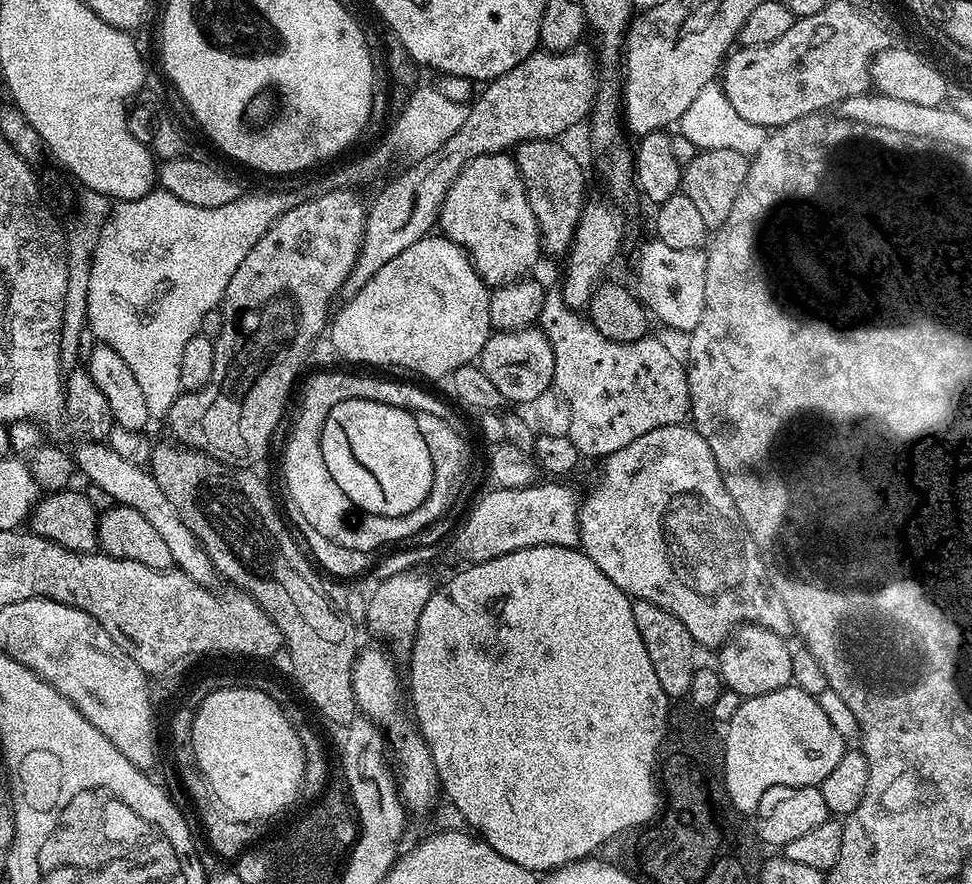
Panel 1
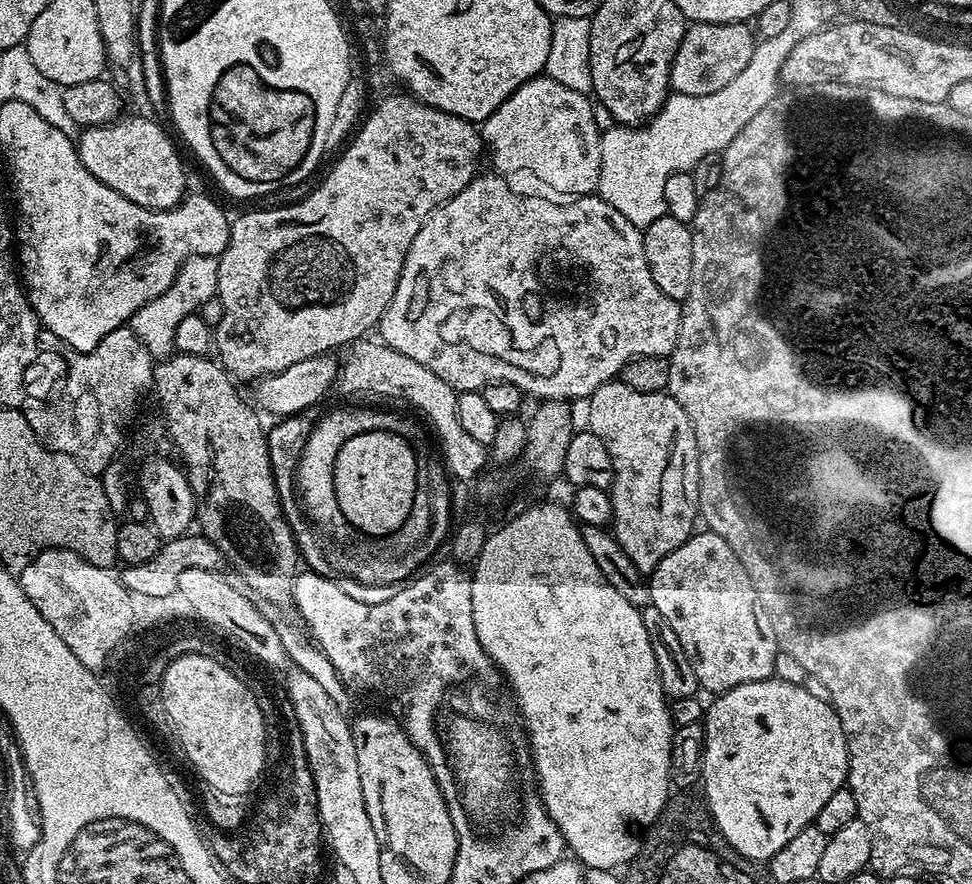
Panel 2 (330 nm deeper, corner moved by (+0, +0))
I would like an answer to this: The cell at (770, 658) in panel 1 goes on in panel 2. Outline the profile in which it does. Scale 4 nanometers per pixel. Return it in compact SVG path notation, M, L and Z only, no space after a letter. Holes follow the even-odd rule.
M697 531L686 542L682 542L682 546L678 546L678 550L670 550L670 554L666 554L666 558L662 558L662 562L658 562L658 566L650 573L648 599L666 617L666 622L670 622L670 627L674 629L674 634L678 634L678 642L682 642L682 650L686 650L686 658L690 658L690 666L694 666L694 674L698 678L700 688L703 691L706 690L712 692L711 694L719 694L721 692L728 692L734 686L742 686L746 682L762 682L763 680L771 680L775 677L774 658L778 651L776 640L762 627L762 620L758 615L756 584L746 567L745 561L743 559L740 561L736 557L736 552L728 545L726 537L719 536L716 532Z

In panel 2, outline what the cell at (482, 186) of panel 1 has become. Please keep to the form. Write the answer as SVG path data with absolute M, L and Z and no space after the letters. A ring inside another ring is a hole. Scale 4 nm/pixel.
M477 174L470 183L456 196L451 196L449 200L440 208L435 208L426 218L426 222L422 226L422 230L418 230L418 234L414 238L414 242L410 246L410 250L404 259L402 266L402 274L398 278L398 286L394 290L394 298L390 298L390 306L386 306L386 310L382 314L378 325L378 336L388 347L398 350L398 354L406 354L406 358L414 358L414 362L422 362L422 366L430 366L430 370L434 370L434 374L438 374L438 378L442 378L445 382L450 382L450 386L456 389L457 393L475 392L486 388L490 382L506 382L514 384L514 388L521 393L529 396L540 396L541 401L546 400L566 400L575 402L576 399L587 398L601 388L604 384L615 381L621 375L624 367L637 357L660 356L667 357L674 350L676 339L678 338L678 330L680 329L680 313L681 305L674 298L670 298L666 294L662 294L662 290L658 290L658 282L654 282L654 277L650 274L650 266L646 266L646 250L644 249L644 233L641 229L634 226L634 222L630 222L622 214L618 214L618 210L614 210L614 206L610 206L610 202L603 200L599 194L591 194L578 196L574 202L568 205L553 208L549 204L539 202L538 198L533 201L525 201L519 194L507 184L509 182L503 175L491 174L492 176L484 176Z

